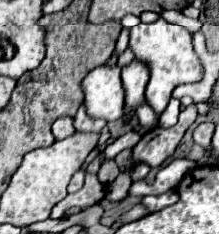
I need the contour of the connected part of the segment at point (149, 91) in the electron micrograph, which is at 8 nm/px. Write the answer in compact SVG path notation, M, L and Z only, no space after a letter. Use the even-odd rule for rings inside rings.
M158 18L152 24L138 24L130 30L130 44L128 48L134 52L134 58L144 62L150 70L150 80L146 86L146 102L156 110L156 114L162 114L168 106L168 100L172 96L172 90L178 84L184 82L196 82L202 78L202 66L198 56L192 48L192 34L176 24L166 22L164 18Z

